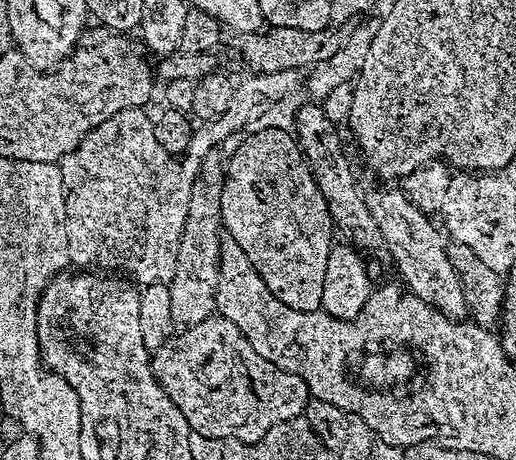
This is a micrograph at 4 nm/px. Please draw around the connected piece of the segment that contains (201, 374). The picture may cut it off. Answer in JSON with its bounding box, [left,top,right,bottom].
[151,314,310,442]

